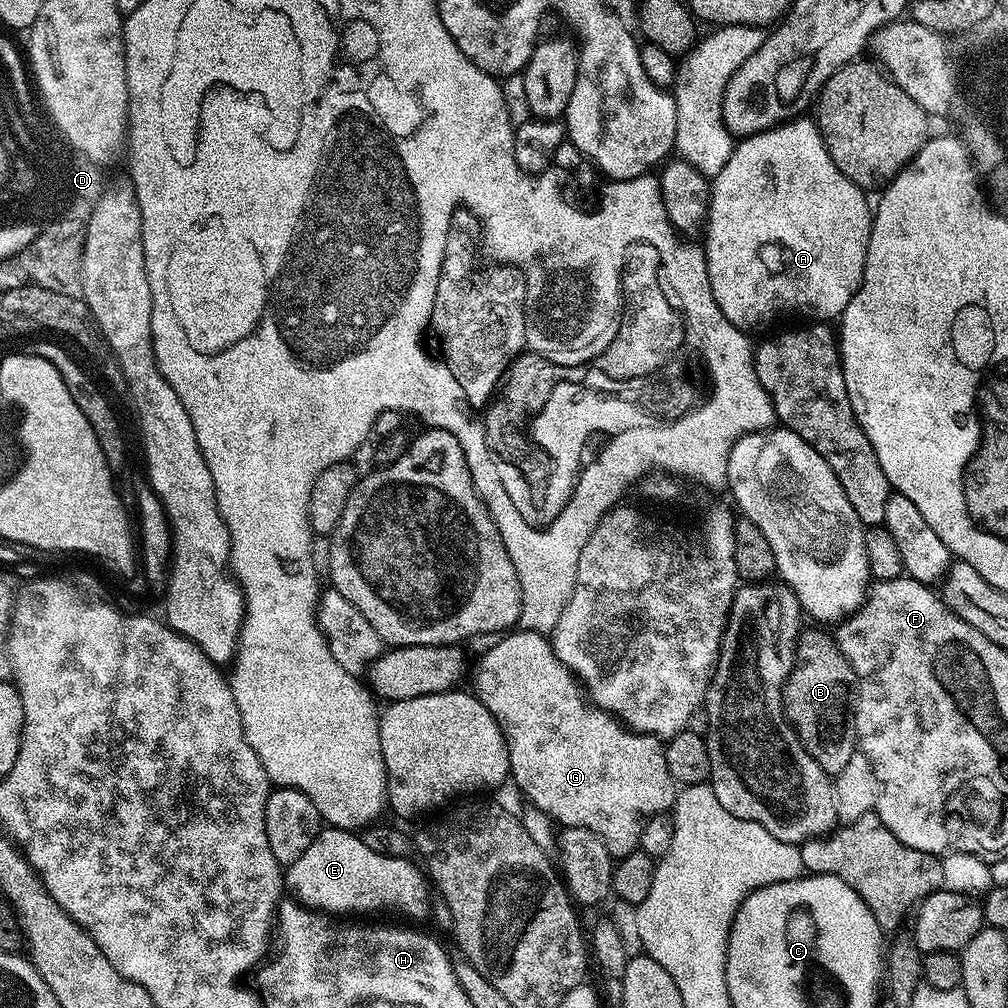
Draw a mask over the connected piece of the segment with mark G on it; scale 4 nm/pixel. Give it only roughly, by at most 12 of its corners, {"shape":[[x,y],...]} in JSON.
{"shape":[[543,632],[471,691],[537,812],[614,858],[675,805],[664,744],[591,703]]}

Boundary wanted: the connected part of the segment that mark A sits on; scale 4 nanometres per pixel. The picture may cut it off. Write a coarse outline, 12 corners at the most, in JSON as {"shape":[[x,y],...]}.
{"shape":[[815,119],[745,136],[704,257],[741,330],[844,315],[873,205]]}

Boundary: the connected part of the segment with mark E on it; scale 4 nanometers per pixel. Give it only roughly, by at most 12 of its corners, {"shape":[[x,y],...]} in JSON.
{"shape":[[321,827],[282,880],[329,914],[428,912],[409,859]]}

